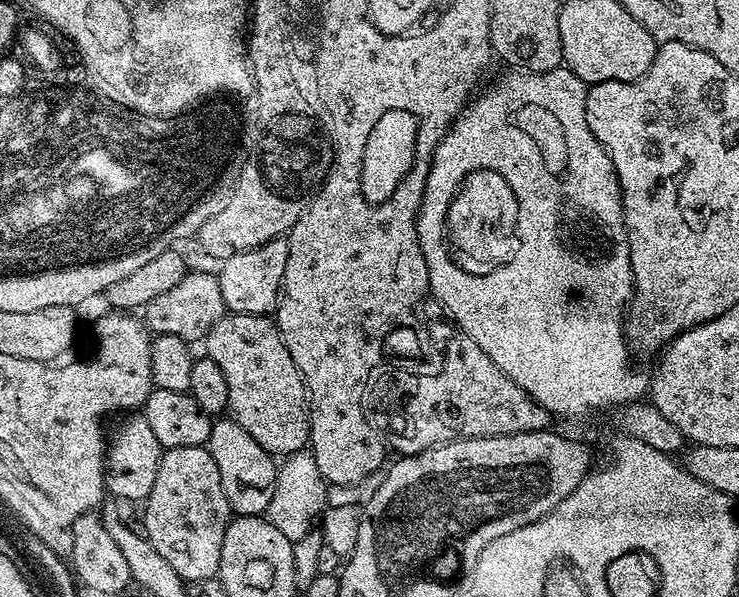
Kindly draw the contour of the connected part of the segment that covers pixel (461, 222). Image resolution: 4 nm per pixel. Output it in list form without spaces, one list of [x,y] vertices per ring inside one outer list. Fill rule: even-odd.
[[[479,164],[477,168],[468,168],[464,176],[460,176],[456,188],[452,188],[452,201],[450,210],[444,219],[442,230],[442,250],[444,257],[450,261],[450,266],[456,268],[456,272],[464,272],[464,277],[472,280],[488,280],[488,276],[496,276],[496,272],[505,272],[507,268],[513,268],[516,264],[516,256],[520,256],[520,248],[524,248],[524,240],[520,237],[520,196],[516,196],[516,188],[512,188],[512,180],[500,172],[500,168],[488,168],[488,164]]]

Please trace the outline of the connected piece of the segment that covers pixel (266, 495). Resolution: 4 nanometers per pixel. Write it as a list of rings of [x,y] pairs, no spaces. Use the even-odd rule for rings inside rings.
[[[231,418],[213,419],[210,438],[207,442],[210,458],[214,458],[214,466],[218,466],[218,478],[222,478],[222,494],[226,494],[226,502],[232,507],[236,516],[264,516],[270,506],[270,498],[274,498],[274,482],[276,481],[277,461],[238,422]]]

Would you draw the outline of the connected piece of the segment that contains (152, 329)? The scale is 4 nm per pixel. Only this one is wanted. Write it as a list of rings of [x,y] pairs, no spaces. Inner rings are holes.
[[[185,271],[182,282],[166,294],[158,294],[154,302],[142,309],[142,319],[149,333],[162,336],[177,336],[189,342],[203,341],[210,329],[226,315],[222,302],[222,286],[219,275],[208,272]]]

